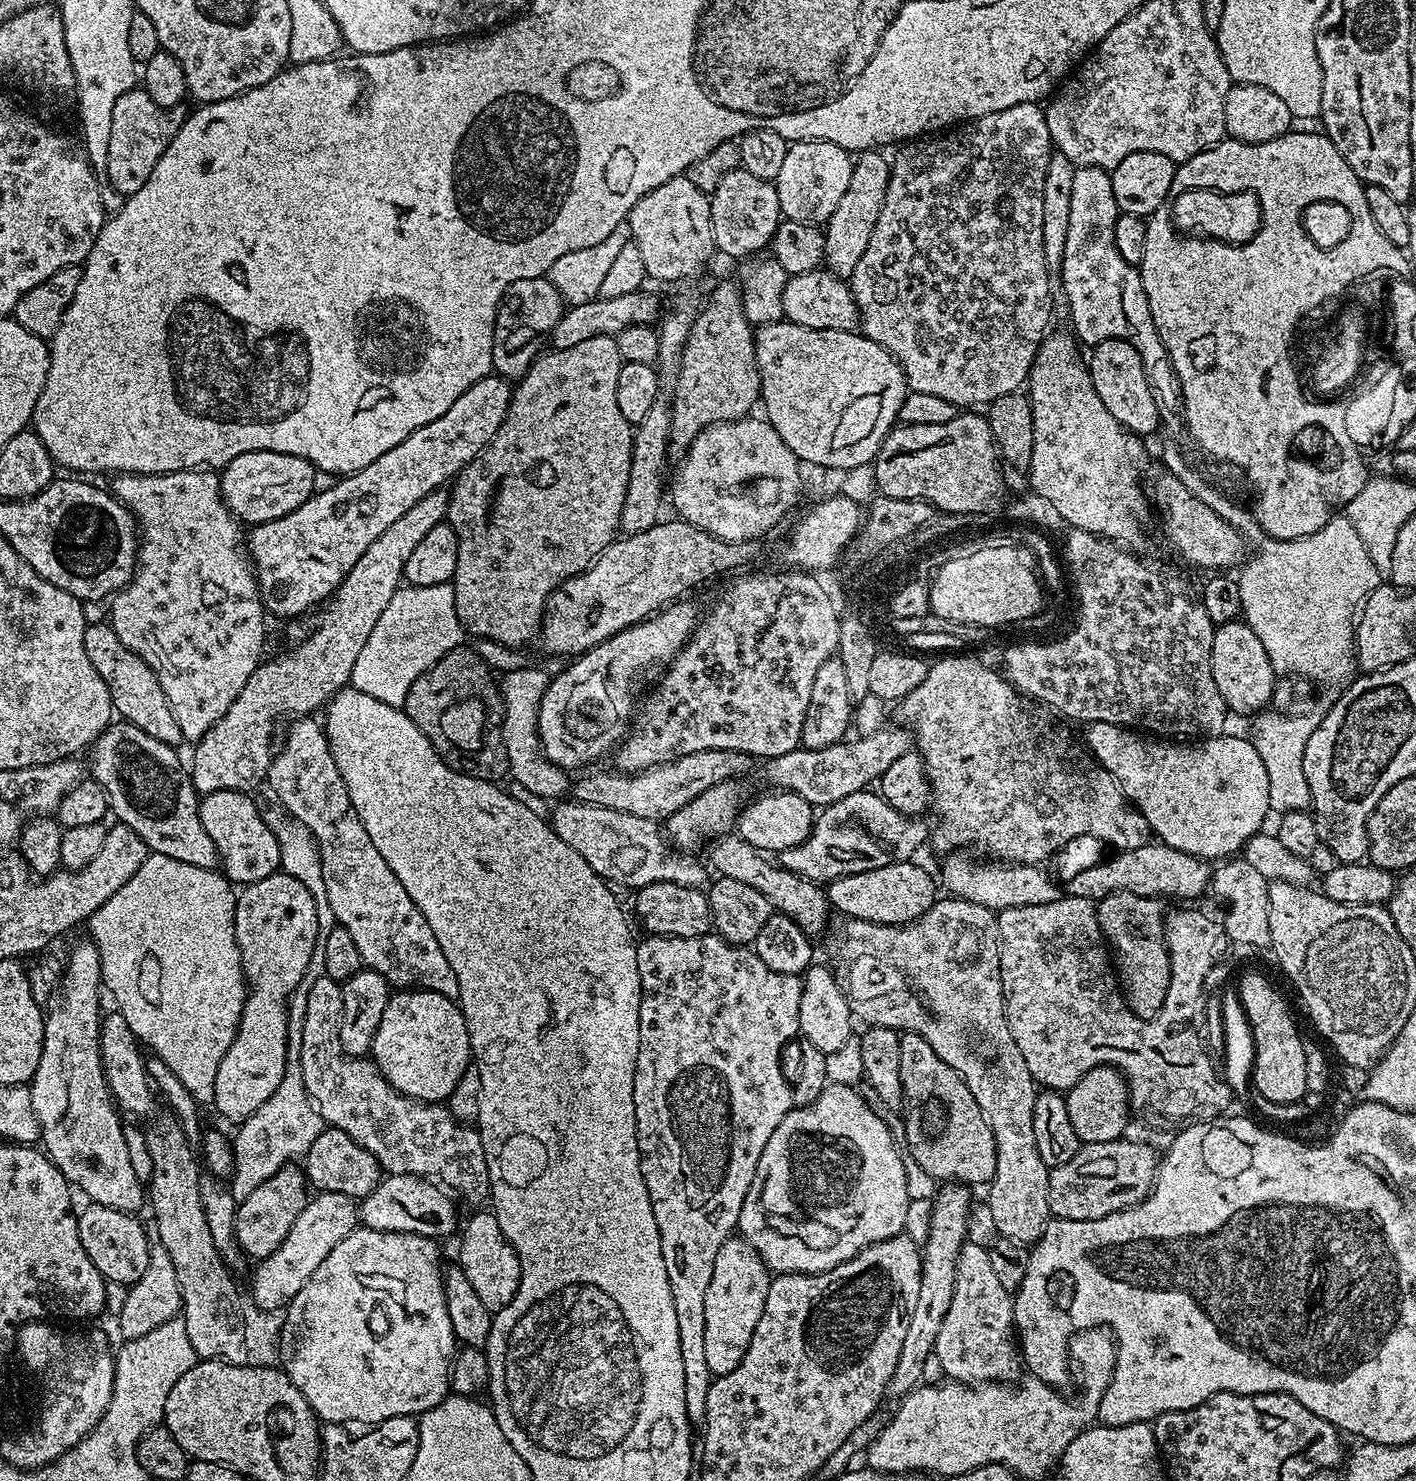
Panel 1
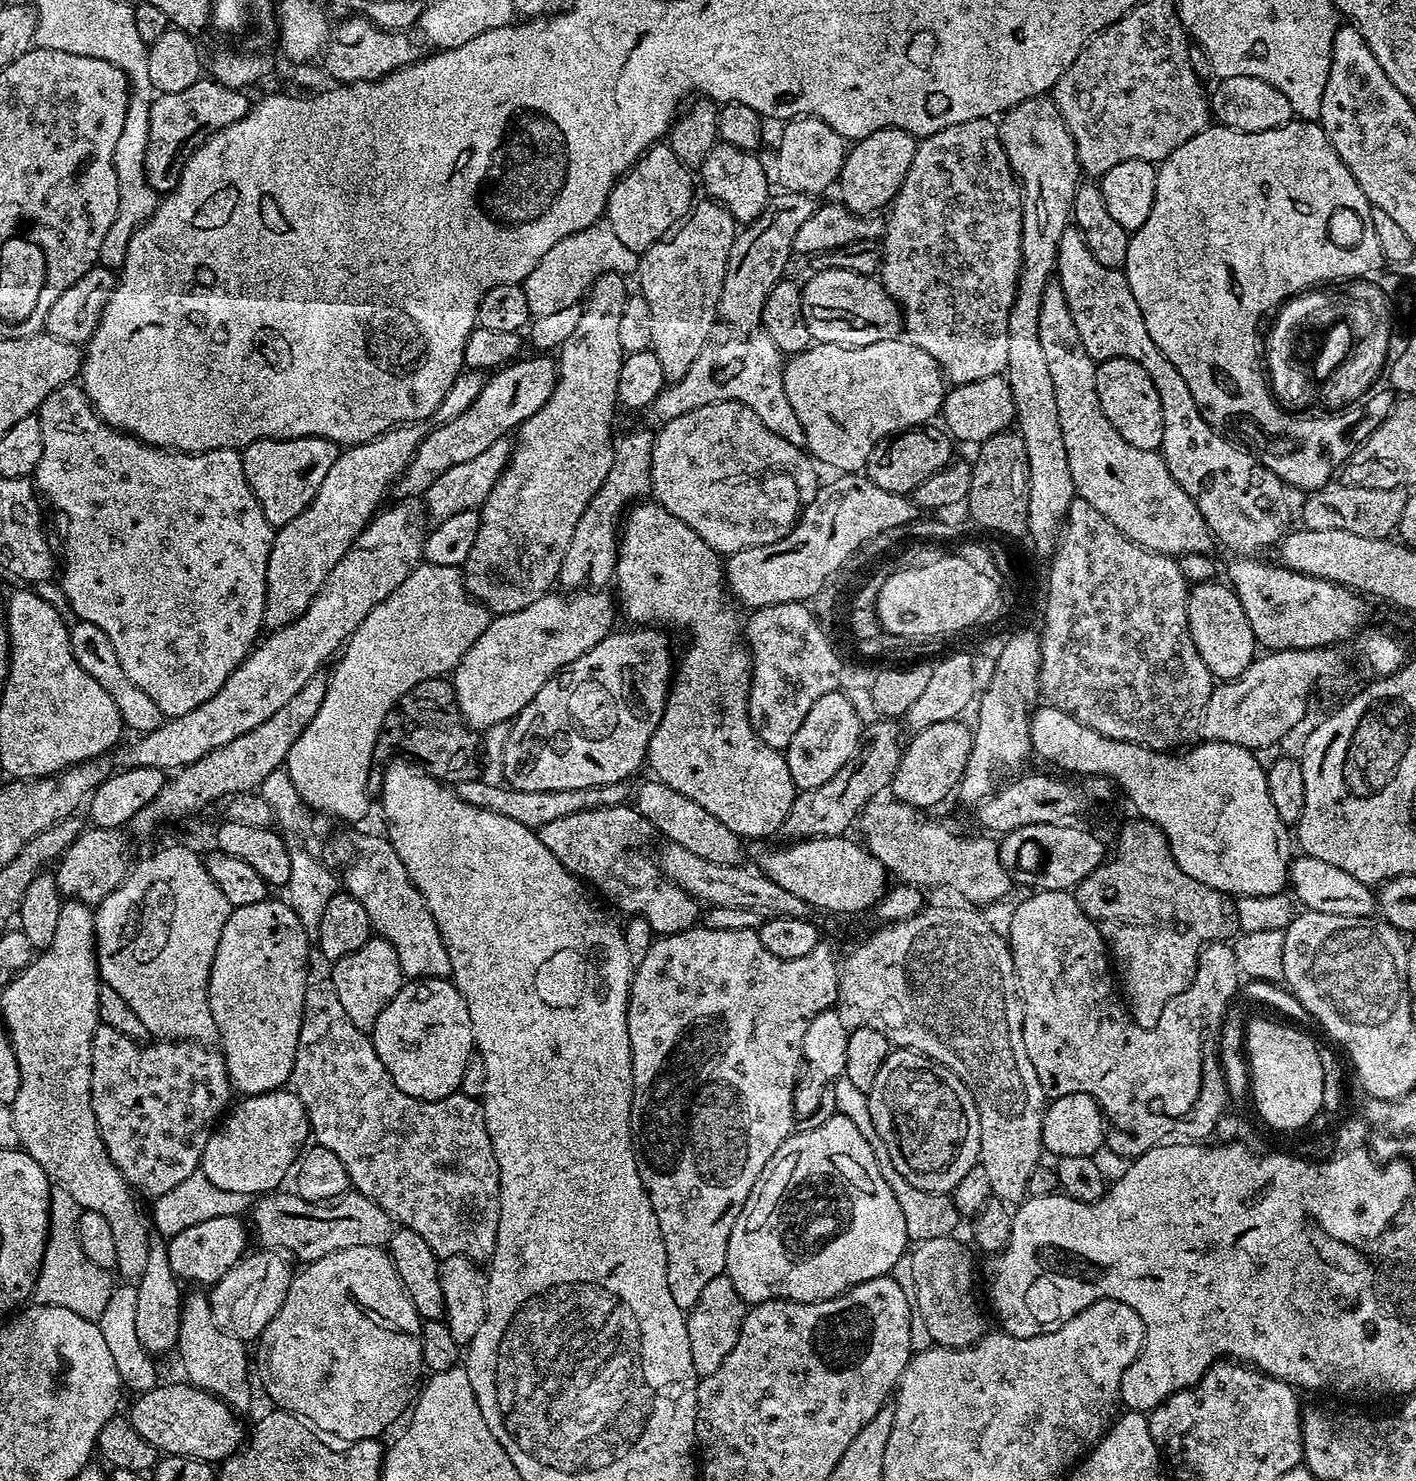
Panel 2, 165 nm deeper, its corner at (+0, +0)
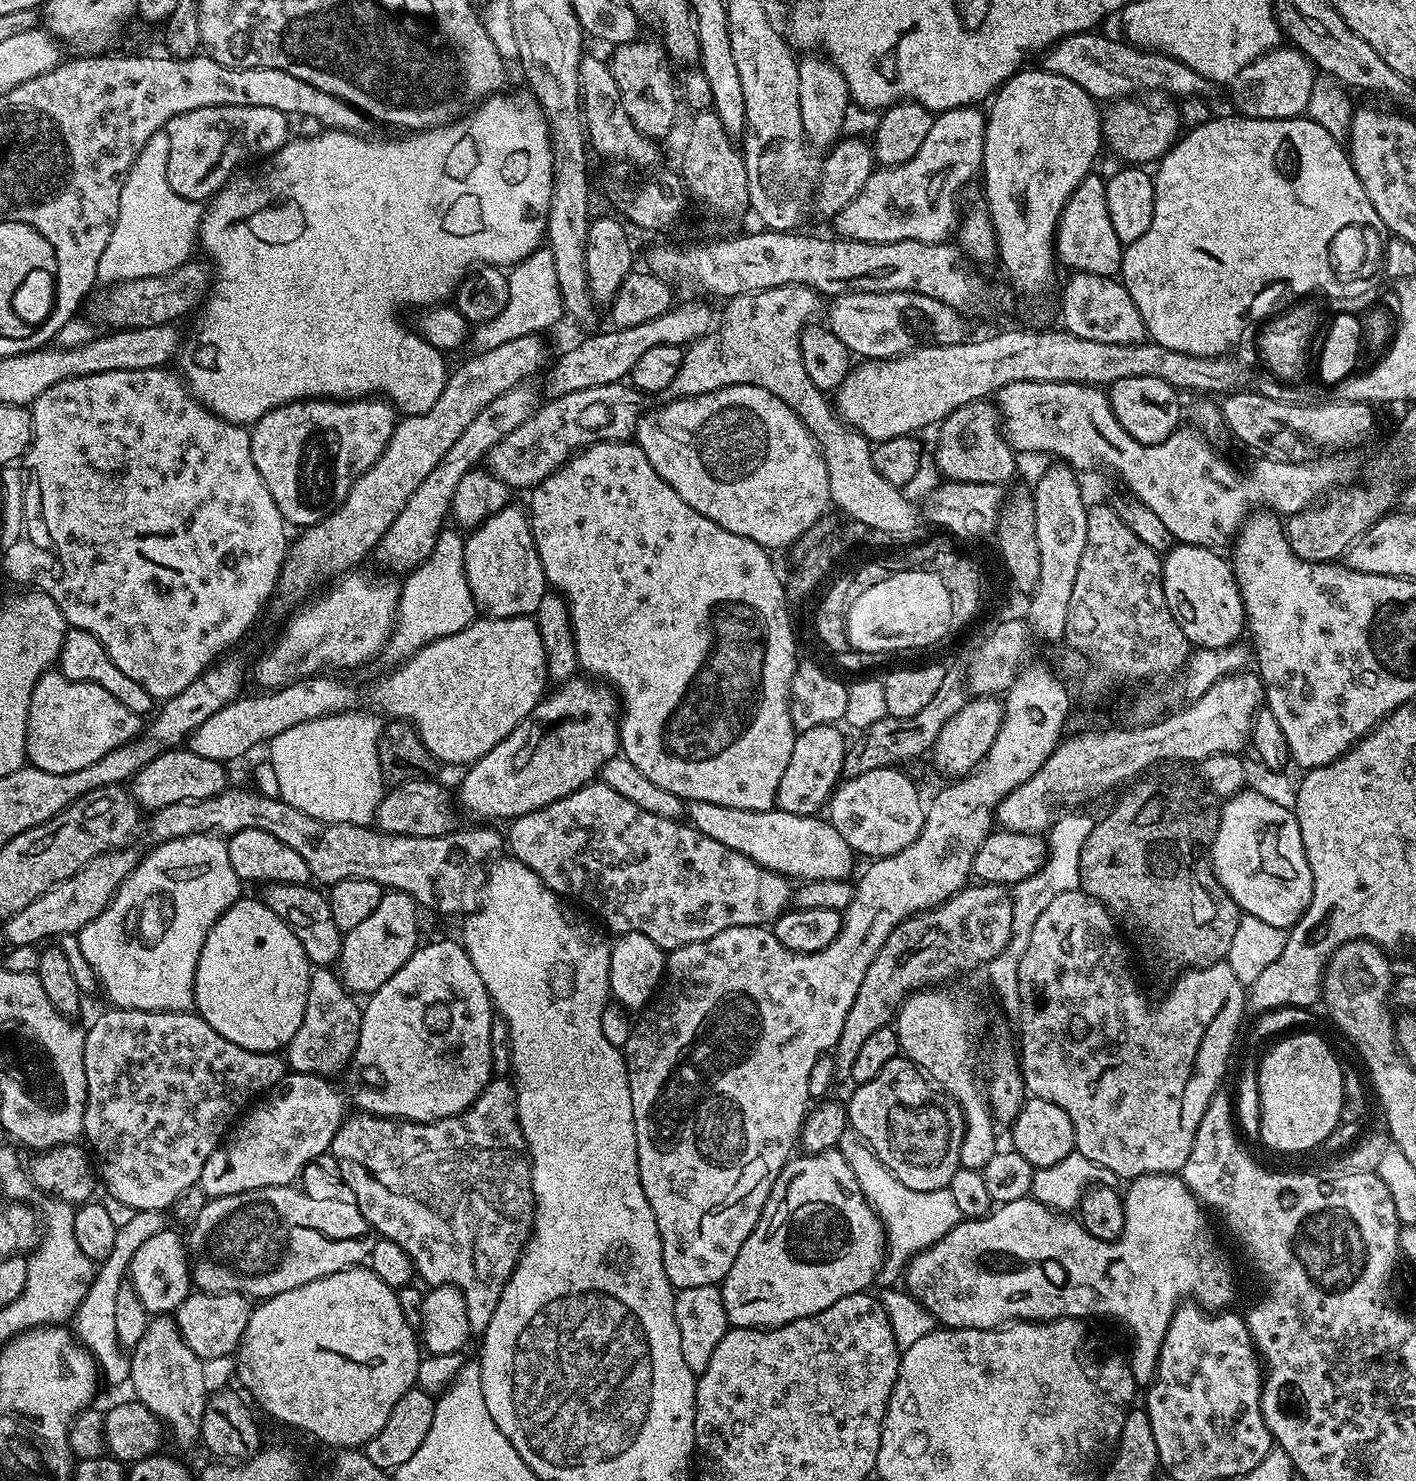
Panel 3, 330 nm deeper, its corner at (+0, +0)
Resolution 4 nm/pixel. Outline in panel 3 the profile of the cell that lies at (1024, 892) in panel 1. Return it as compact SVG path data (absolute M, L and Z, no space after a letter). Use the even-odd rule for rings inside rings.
M893 766L847 777L832 793L826 814L853 853L880 859L900 853L917 840L924 825L925 811L924 800L912 785L911 778L904 770Z

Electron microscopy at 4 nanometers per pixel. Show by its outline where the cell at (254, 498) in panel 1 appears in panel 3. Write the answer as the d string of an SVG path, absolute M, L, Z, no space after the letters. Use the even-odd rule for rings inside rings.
M384 398L295 400L251 425L250 450L270 498L289 525L307 526L337 512L354 482L386 450L398 413Z

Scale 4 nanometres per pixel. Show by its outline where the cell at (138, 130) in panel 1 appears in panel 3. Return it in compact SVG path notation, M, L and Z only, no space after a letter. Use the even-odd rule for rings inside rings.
M206 106L170 118L166 129L170 138L170 158L166 166L170 190L187 200L211 200L232 179L243 160L250 159L256 151L267 158L287 144L288 124L289 117L270 110L270 106Z

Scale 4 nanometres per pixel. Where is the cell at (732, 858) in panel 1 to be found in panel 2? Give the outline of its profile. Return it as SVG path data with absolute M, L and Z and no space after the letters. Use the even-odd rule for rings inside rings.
M649 778L640 789L635 789L634 807L652 824L657 833L664 835L665 841L677 844L690 850L690 854L698 854L698 858L706 858L706 862L715 864L739 864L741 837L734 834L734 830L729 830L723 822L718 822L710 810L702 810L694 798L686 798L678 790L670 790L660 780Z

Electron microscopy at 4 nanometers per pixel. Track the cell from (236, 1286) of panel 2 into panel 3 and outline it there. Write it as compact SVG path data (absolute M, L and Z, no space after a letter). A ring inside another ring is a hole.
M193 1291L174 1313L174 1319L186 1346L198 1354L205 1362L220 1360L223 1356L231 1357L240 1347L240 1339L246 1330L246 1322L250 1322L253 1305L249 1297L238 1292L201 1292Z

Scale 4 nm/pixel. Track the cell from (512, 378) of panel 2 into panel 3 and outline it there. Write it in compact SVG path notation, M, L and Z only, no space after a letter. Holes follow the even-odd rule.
M692 300L689 304L677 303L671 312L650 318L650 322L642 322L642 326L616 328L601 336L592 336L589 340L582 341L577 348L562 353L557 358L556 365L547 369L545 397L555 398L562 394L574 394L574 390L590 390L590 386L621 383L625 378L631 377L634 362L638 362L638 358L642 358L646 350L653 346L690 345L712 331L713 327L711 306L700 300Z

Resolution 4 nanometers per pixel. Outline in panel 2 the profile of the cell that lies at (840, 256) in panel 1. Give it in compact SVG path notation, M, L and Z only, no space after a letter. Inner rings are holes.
M897 128L874 130L874 134L855 141L845 155L840 171L839 203L845 204L854 215L861 218L875 217L880 211L883 213L896 199L898 190L910 170L910 162L914 162L917 143L917 137Z

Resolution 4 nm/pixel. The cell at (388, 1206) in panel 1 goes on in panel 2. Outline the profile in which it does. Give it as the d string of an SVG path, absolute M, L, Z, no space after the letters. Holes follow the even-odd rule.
M284 1191L261 1195L250 1208L250 1224L255 1239L257 1236L265 1249L293 1252L298 1259L304 1260L300 1262L311 1262L350 1246L378 1248L387 1245L388 1239L392 1237L394 1221L391 1214L360 1192L349 1191L343 1199L333 1204L312 1204L291 1191Z

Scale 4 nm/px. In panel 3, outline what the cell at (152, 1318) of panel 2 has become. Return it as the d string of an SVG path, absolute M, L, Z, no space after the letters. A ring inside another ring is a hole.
M156 1314L149 1319L148 1325L146 1326L146 1332L142 1334L142 1338L138 1341L138 1346L131 1349L130 1352L131 1364L129 1366L130 1374L130 1387L132 1386L135 1399L139 1400L141 1404L146 1405L154 1415L158 1417L160 1423L164 1425L167 1435L170 1440L173 1440L180 1448L188 1448L192 1443L197 1443L200 1440L200 1427L202 1426L202 1418L204 1417L204 1411L208 1409L208 1398L210 1395L210 1389L208 1389L208 1380L204 1377L204 1368L206 1368L205 1361L198 1358L198 1354L194 1354L194 1350L190 1350L190 1346L186 1346L186 1342L182 1338L182 1334L178 1330L175 1319L168 1314Z

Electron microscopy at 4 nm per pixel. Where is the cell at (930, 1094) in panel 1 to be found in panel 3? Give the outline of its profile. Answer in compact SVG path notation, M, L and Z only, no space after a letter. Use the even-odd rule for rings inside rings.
M903 1055L895 1056L890 1062L886 1062L886 1066L882 1066L882 1071L876 1077L870 1078L870 1082L855 1085L851 1090L853 1091L852 1097L846 1100L848 1123L851 1131L855 1132L868 1145L868 1149L890 1169L892 1176L898 1178L898 1182L902 1182L902 1186L910 1186L910 1190L922 1190L925 1192L926 1190L947 1188L954 1178L954 1174L961 1167L960 1151L962 1150L962 1138L964 1137L964 1111L961 1110L960 1105L947 1092L933 1084L921 1069L917 1068L911 1060Z

